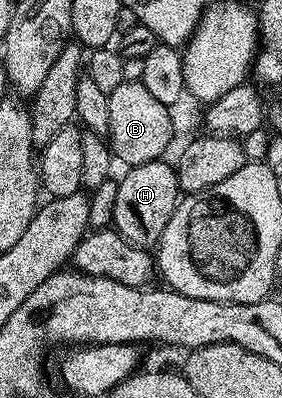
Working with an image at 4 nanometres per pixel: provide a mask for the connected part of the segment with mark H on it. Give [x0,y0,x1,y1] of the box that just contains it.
[113,159,181,248]

